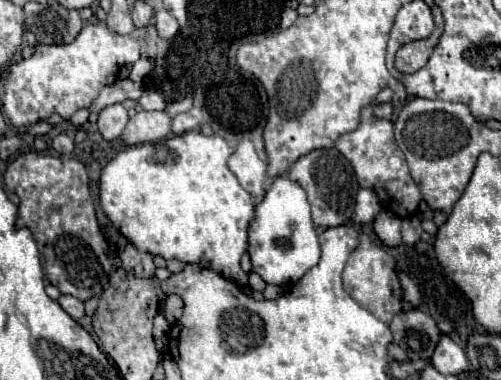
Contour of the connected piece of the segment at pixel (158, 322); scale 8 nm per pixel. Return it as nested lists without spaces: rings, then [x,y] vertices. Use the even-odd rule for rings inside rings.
[[[159,312],[153,321],[153,335],[155,338],[161,338],[169,334],[171,325],[167,322],[164,315]]]

